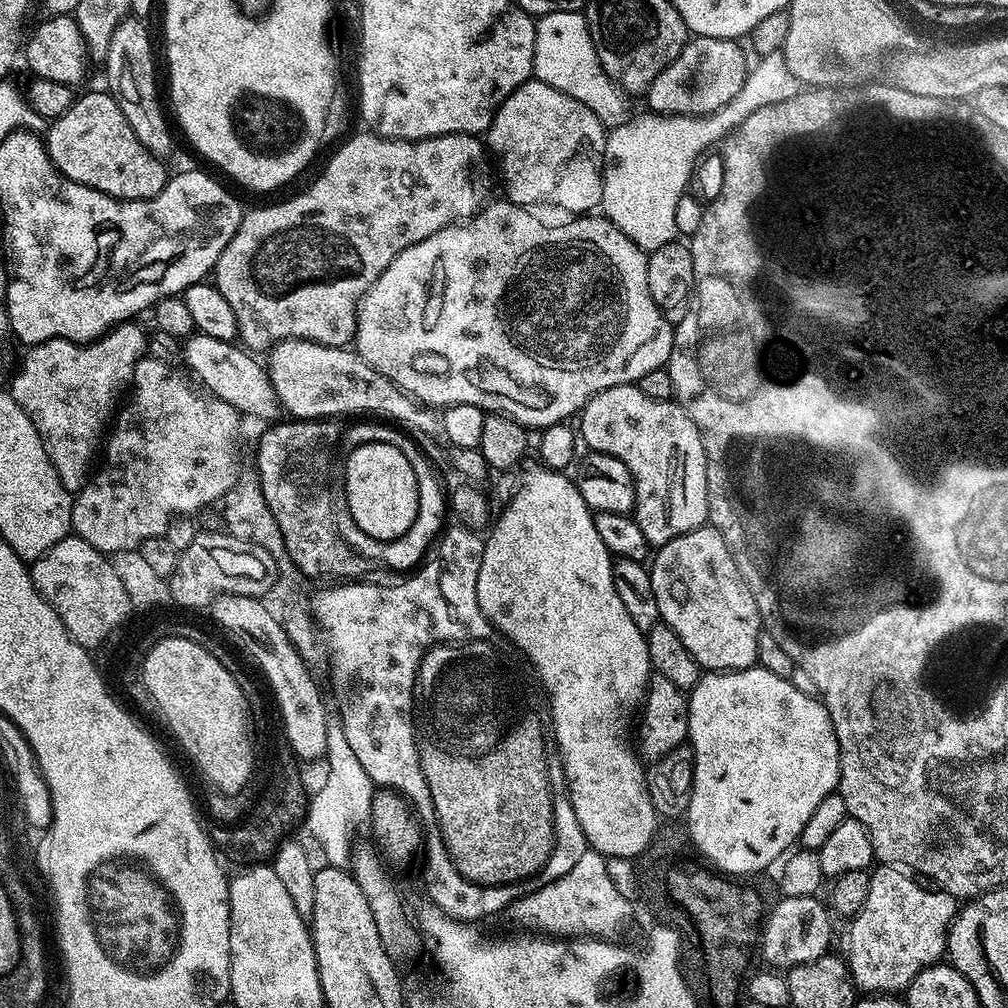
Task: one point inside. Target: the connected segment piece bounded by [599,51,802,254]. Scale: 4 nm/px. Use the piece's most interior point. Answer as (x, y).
(648, 160)

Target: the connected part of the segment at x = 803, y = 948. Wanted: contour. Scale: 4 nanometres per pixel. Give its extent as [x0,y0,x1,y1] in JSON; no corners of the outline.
[762,896,832,970]

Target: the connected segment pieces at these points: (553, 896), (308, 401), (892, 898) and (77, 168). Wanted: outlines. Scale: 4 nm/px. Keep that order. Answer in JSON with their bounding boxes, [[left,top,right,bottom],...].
[[514,850,634,938],[266,340,441,434],[846,864,958,993],[46,91,170,200]]

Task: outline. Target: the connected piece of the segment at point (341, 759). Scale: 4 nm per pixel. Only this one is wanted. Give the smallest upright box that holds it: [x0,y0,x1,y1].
[306,722,374,868]

